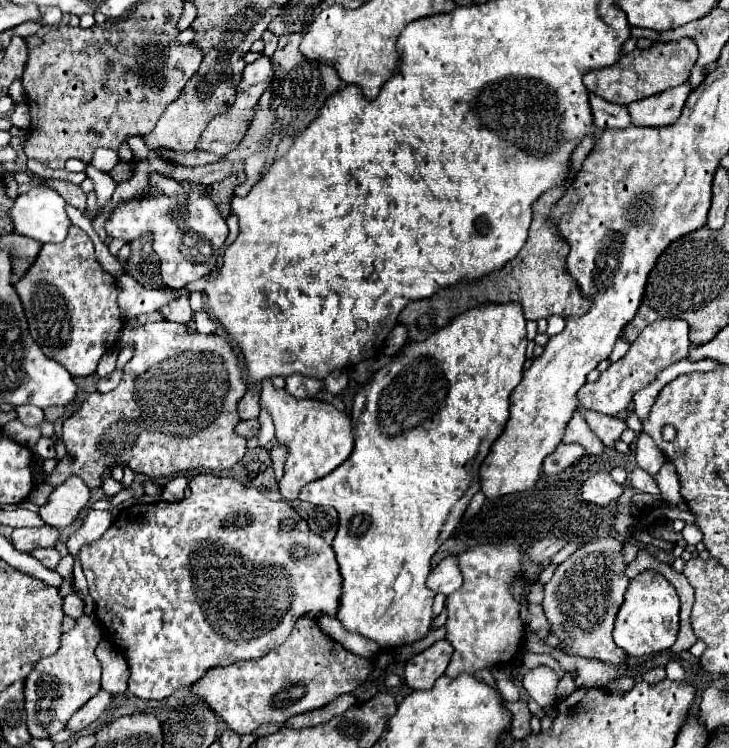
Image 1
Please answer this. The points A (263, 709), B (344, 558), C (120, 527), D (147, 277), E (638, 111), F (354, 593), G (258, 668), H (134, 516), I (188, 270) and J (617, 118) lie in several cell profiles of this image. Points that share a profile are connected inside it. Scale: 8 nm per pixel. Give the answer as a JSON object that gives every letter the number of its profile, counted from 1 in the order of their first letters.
{"A":1,"B":2,"C":3,"D":4,"E":5,"F":2,"G":1,"H":3,"I":6,"J":7}

